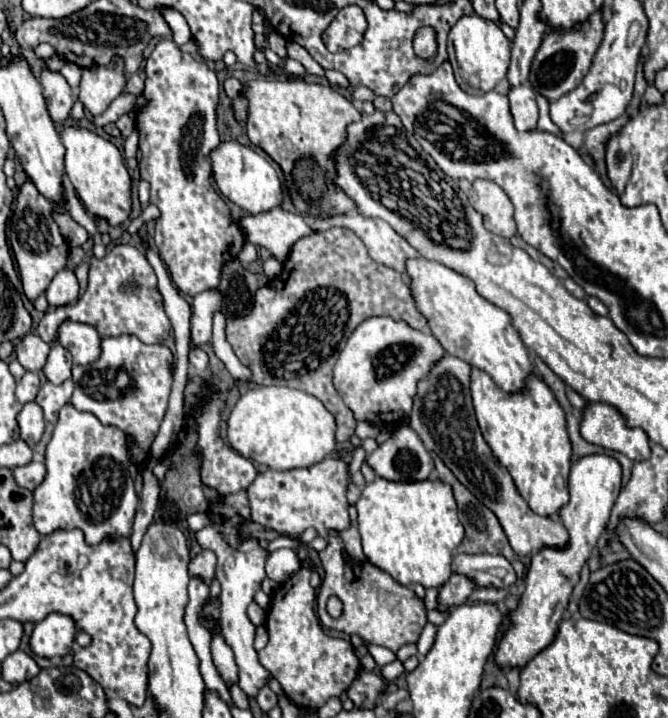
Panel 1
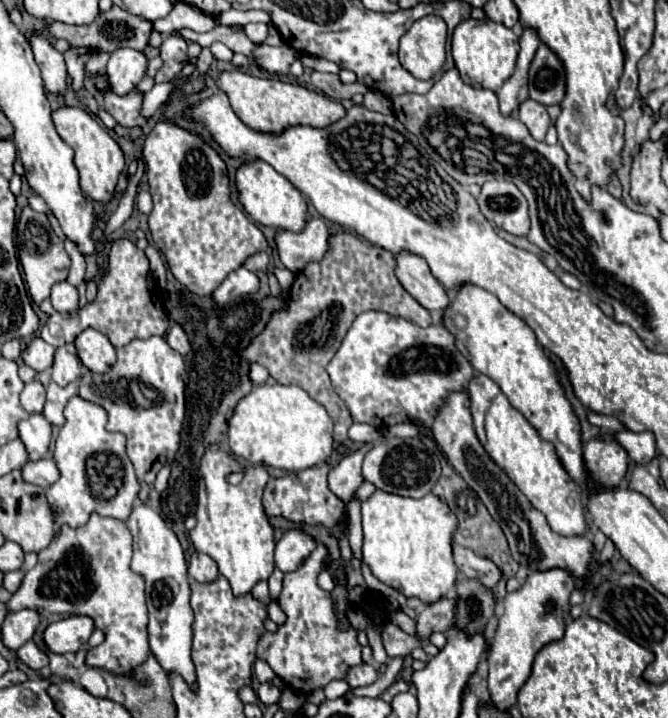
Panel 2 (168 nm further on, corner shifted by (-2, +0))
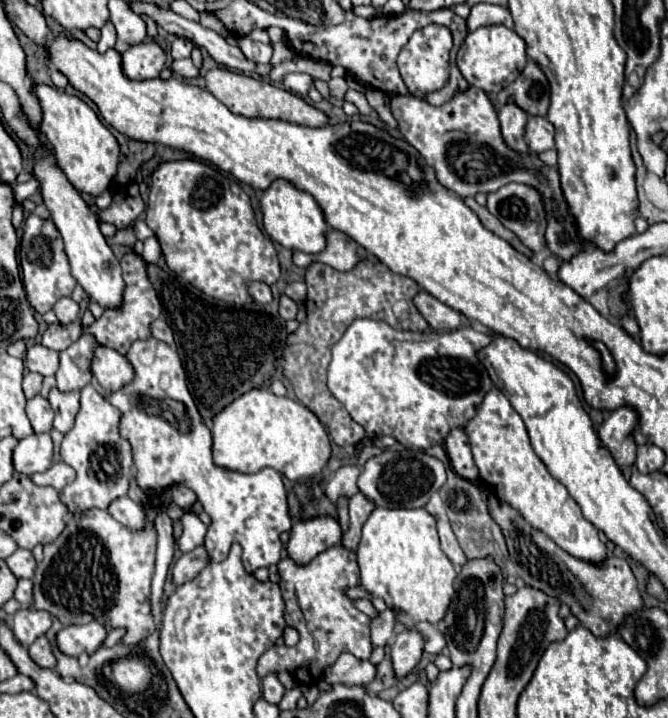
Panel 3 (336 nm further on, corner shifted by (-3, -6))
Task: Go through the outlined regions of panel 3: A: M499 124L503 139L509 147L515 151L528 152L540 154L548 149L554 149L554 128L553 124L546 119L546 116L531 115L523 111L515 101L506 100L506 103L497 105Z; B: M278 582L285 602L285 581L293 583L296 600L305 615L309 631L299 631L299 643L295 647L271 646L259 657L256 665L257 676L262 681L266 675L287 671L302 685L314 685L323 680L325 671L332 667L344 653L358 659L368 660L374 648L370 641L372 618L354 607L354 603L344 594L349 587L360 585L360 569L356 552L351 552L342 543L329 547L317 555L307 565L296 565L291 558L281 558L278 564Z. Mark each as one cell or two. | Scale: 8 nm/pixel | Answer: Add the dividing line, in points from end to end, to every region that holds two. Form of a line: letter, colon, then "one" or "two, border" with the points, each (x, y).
A: two, border (530, 116), (525, 121), (523, 128), (523, 140), (528, 149)
B: one

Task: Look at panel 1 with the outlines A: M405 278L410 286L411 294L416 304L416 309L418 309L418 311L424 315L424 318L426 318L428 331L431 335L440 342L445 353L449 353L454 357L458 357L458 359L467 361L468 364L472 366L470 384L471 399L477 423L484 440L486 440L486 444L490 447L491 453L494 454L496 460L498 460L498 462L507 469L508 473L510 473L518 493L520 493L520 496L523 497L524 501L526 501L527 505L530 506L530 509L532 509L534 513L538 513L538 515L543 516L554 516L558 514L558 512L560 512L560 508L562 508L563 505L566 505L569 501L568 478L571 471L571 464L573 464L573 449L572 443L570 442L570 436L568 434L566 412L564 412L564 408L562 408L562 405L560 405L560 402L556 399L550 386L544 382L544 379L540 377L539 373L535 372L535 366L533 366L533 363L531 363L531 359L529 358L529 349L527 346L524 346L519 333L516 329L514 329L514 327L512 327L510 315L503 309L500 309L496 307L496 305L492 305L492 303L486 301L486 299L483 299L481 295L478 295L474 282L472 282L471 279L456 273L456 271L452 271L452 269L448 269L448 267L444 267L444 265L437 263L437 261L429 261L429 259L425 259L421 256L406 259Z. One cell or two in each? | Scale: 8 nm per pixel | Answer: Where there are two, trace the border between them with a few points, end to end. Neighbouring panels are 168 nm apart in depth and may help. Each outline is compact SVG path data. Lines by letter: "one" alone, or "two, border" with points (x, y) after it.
A: two, border (472, 368), (476, 366), (483, 370), (507, 392), (520, 390), (524, 379), (534, 372)

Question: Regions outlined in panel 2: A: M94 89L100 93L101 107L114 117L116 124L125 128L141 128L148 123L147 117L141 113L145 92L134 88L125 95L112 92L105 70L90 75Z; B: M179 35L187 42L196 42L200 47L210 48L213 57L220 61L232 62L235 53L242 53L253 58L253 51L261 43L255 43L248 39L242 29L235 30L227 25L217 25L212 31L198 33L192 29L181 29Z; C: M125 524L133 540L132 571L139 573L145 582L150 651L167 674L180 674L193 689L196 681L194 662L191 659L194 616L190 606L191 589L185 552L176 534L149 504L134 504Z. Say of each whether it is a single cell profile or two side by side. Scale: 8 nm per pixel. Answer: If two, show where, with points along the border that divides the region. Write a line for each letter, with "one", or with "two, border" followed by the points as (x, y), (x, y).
A: one
B: two, border (208, 47), (214, 41), (221, 41), (234, 53)
C: one

